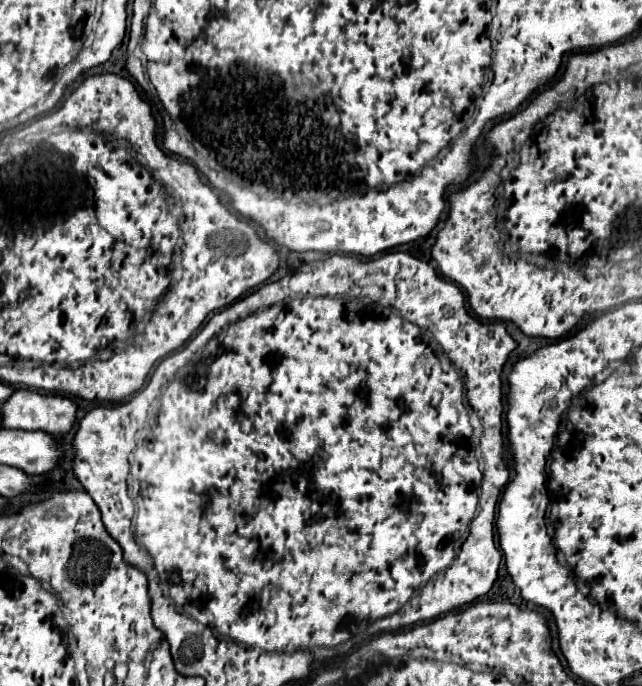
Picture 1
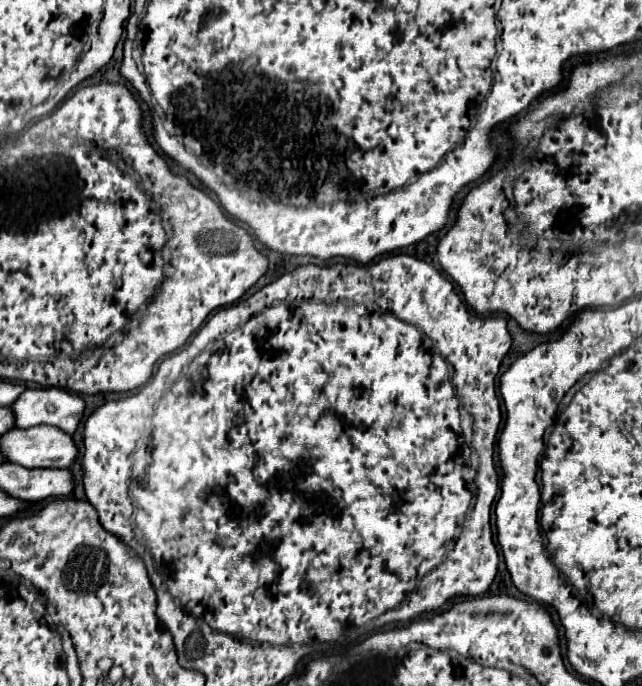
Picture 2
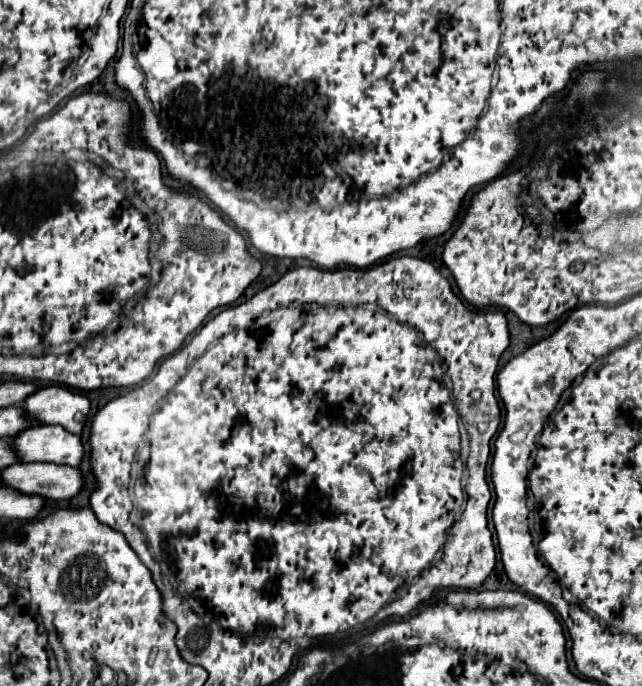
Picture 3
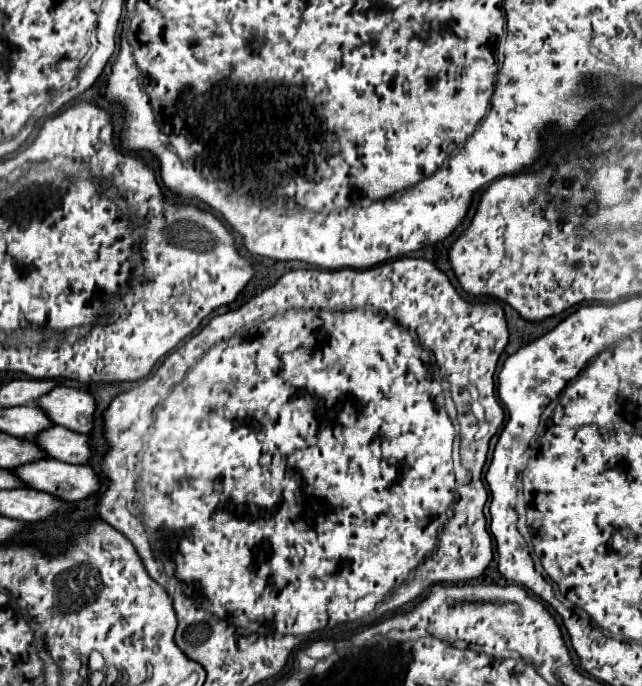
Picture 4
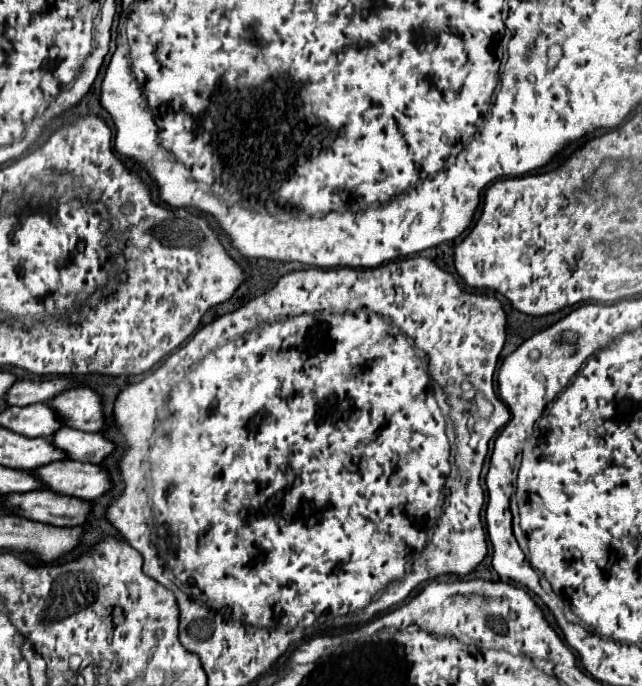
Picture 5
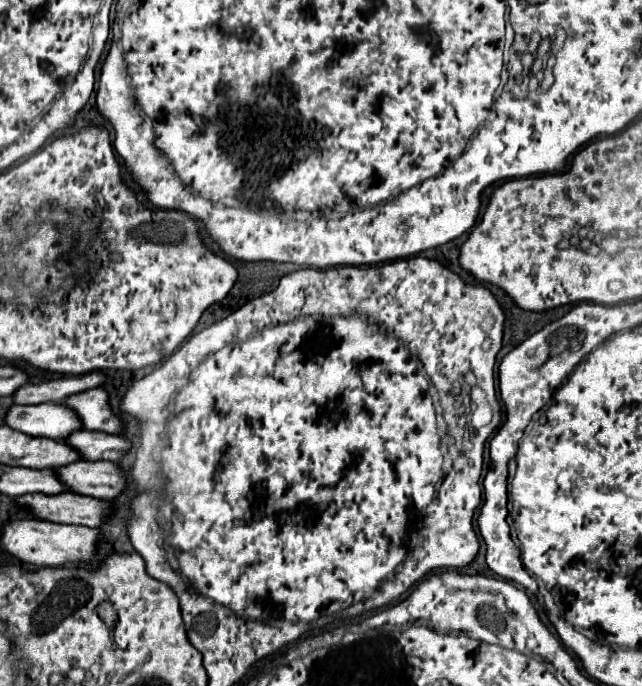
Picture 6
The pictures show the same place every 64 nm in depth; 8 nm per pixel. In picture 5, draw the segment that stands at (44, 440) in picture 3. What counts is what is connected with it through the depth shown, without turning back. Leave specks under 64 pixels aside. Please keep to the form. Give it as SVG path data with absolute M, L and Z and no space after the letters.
M68 426L56 432L52 444L60 444L64 452L70 452L72 460L92 462L92 464L100 464L116 450L116 444L108 440L104 434L88 434Z

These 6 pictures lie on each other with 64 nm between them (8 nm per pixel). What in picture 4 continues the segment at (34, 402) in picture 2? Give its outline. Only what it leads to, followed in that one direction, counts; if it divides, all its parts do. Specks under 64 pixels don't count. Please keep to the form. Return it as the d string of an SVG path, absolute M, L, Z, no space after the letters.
M56 386L52 392L44 394L36 406L48 410L50 420L68 430L88 434L94 428L96 400L86 390Z

